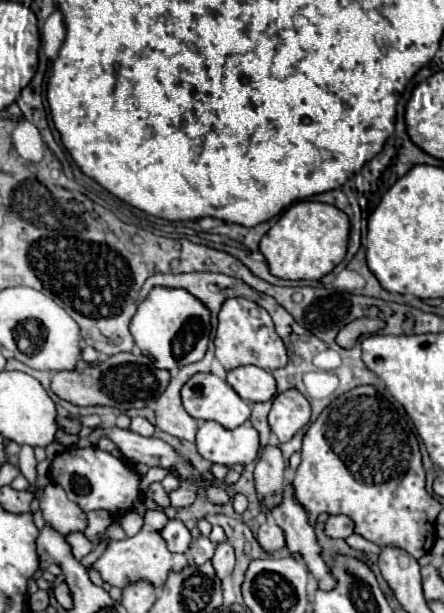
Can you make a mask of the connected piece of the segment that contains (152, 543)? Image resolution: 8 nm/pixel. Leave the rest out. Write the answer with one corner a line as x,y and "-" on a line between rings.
146,510
142,530
136,536
124,540
110,540
102,556
92,564
92,568
98,570
100,578
110,586
124,588
128,582
136,582
140,578
152,582
154,586
162,586
168,576
168,570
182,570
184,566
188,566
188,558
184,554
174,554
166,548
166,542
160,534
166,524
168,524
168,516
164,512

